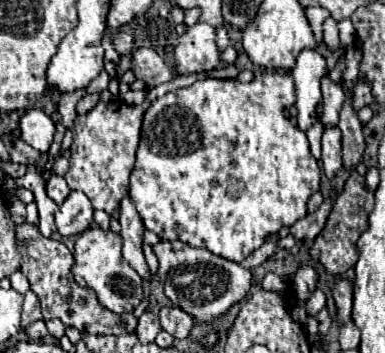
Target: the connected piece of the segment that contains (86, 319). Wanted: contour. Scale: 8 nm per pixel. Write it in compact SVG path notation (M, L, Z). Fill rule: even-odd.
M23 223L17 227L17 245L23 255L21 273L25 273L25 277L31 283L31 289L41 299L41 309L43 309L45 321L59 317L65 325L73 325L79 331L101 333L101 335L125 335L125 333L133 333L137 329L135 315L131 315L131 313L119 315L119 313L113 313L113 311L101 307L91 289L83 289L73 281L73 275L71 275L73 255L63 243L59 243L55 239L47 239L39 233L39 229L35 225Z

